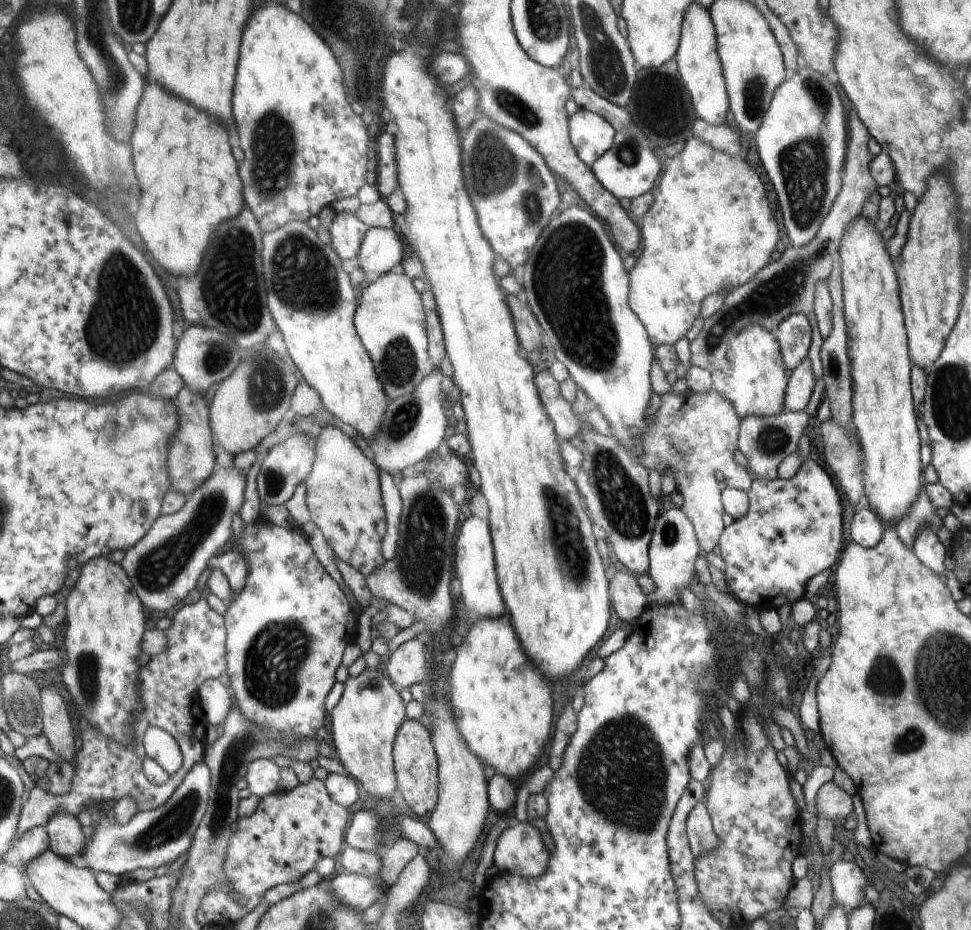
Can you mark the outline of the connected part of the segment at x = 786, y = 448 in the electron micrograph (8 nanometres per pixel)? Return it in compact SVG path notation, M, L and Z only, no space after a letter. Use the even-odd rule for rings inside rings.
M804 410L784 411L780 414L774 414L774 416L748 416L748 418L744 418L740 429L738 448L748 460L747 469L752 474L756 474L756 478L776 479L778 464L798 448L800 436L804 434L804 430L808 426L806 413Z

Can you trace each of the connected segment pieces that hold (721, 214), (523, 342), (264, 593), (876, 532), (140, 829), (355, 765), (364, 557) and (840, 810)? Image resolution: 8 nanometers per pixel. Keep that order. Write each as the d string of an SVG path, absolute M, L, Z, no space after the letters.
M690 136L684 142L684 148L680 154L676 154L674 158L666 159L664 174L660 177L660 182L657 182L656 188L653 192L653 202L648 208L648 212L642 216L640 221L640 230L643 233L642 254L637 258L635 265L632 268L631 274L631 309L635 311L639 318L643 321L647 329L648 338L651 339L656 346L668 344L674 346L680 338L686 336L686 332L690 330L694 318L700 314L700 302L716 292L724 295L722 288L728 287L735 289L737 286L742 286L750 281L759 270L762 270L768 262L770 256L776 248L776 242L780 240L778 236L778 228L776 228L776 220L772 214L772 208L764 196L764 188L762 182L758 178L758 174L746 164L746 160L740 160L739 156L732 156L732 154L724 154L720 150L714 150L708 142L702 142L696 136Z
M508 294L508 310L511 310L512 322L515 322L519 343L525 352L542 348L542 332L527 302L516 295Z
M260 519L244 524L242 536L236 536L232 546L243 548L248 578L244 590L228 605L224 615L229 630L227 674L231 678L234 707L248 720L276 730L274 740L284 736L282 742L290 748L304 738L314 738L316 730L324 724L326 710L322 706L334 686L334 674L340 666L346 644L355 643L355 636L350 638L350 628L357 629L358 618L352 616L348 598L322 568L306 536L302 532L288 530L300 528L298 525L296 528L282 528L277 524L260 522Z
M862 509L854 513L850 526L852 542L864 548L872 548L883 540L883 535L884 526L872 510Z
M204 762L192 768L184 784L166 806L150 812L139 812L130 824L120 824L116 819L110 820L104 814L99 814L92 842L88 842L86 848L90 868L94 868L98 873L112 872L122 875L136 872L138 868L156 870L164 865L172 865L193 847L196 833L208 812L212 786L213 772L208 763Z
M380 667L376 669L366 668L363 672L356 676L356 678L349 678L345 680L346 688L334 706L331 712L331 726L332 740L334 742L334 753L342 766L346 768L346 772L354 780L358 780L363 784L363 788L372 797L379 800L391 800L390 794L396 790L396 778L394 778L394 764L392 764L392 742L400 730L400 726L406 718L404 714L404 704L400 700L400 694L394 690L390 678L386 678Z
M316 426L315 461L311 476L306 481L306 505L311 521L322 531L334 554L358 570L364 578L380 570L387 560L382 556L382 539L385 537L386 514L380 490L380 470L366 458L366 454L336 426Z
M834 781L826 782L819 788L815 802L816 814L826 816L828 820L844 822L854 815L851 796Z

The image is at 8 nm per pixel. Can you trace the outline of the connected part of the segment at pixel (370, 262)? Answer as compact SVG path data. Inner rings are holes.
M382 227L368 228L357 256L359 270L366 276L366 283L383 277L407 255L406 246L398 240L396 231Z

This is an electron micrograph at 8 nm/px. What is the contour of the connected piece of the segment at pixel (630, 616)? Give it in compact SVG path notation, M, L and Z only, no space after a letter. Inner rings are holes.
M621 567L611 580L612 606L623 622L636 620L649 602L636 580L637 576Z

